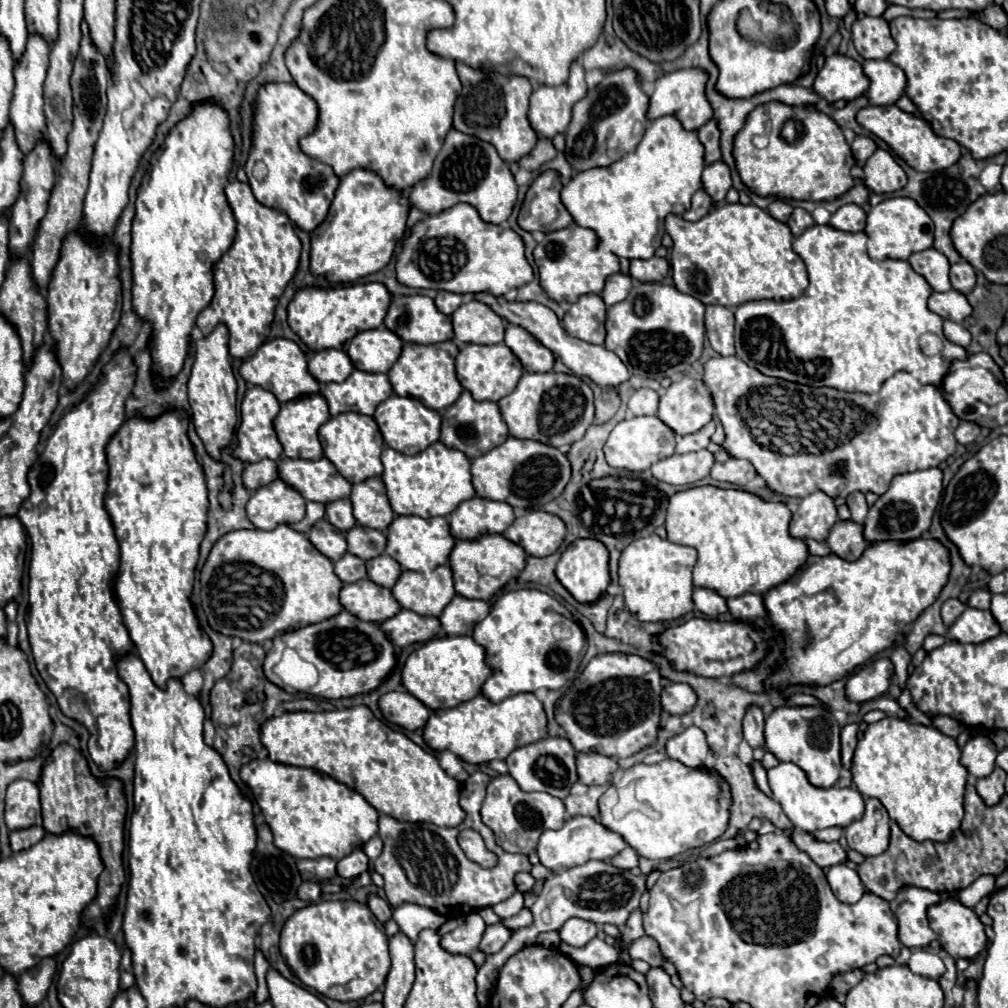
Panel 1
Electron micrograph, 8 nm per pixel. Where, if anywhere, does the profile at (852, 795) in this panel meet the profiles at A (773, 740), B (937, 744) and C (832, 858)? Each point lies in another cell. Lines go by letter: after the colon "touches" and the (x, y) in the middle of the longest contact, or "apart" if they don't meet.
A: touches (806, 775)
B: touches (859, 793)
C: touches (802, 830)

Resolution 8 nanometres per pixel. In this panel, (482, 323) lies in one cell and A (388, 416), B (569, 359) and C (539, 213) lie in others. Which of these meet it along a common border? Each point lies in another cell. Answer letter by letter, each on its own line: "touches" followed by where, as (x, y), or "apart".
A: apart
B: touches (491, 308)
C: apart

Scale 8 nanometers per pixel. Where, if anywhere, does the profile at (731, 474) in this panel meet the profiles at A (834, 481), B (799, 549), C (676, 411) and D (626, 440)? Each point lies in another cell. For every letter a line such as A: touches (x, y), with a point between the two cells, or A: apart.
A: touches (745, 460)
B: touches (735, 486)
C: apart
D: apart

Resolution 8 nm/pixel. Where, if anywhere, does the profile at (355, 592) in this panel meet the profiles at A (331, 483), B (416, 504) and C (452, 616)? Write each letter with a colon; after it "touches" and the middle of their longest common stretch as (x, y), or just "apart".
A: apart
B: apart
C: apart

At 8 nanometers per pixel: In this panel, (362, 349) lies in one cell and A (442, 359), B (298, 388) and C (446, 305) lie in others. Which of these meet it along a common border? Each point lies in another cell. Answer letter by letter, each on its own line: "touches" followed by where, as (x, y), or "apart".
A: touches (397, 359)
B: apart
C: apart

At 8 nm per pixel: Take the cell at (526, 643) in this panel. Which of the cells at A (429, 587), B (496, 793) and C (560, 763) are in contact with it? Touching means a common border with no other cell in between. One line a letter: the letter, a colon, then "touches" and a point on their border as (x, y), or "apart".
A: apart
B: apart
C: apart

